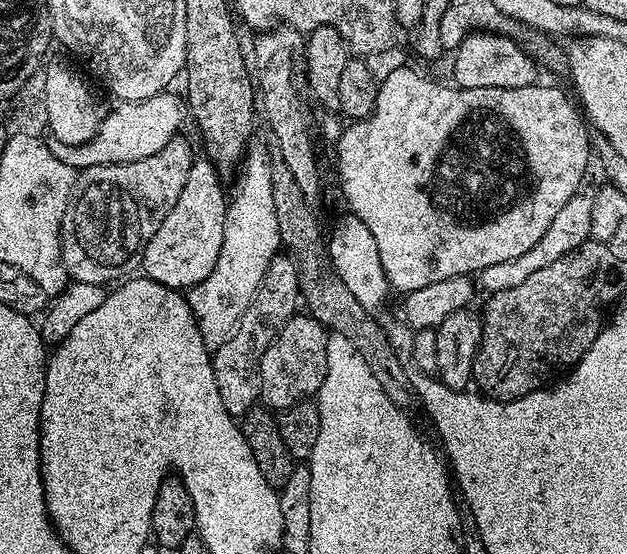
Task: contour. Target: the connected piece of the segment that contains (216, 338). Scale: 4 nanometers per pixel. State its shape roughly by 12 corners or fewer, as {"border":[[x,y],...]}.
{"border":[[255,143],[216,266],[186,294],[205,347],[235,332],[280,252],[272,166]]}

